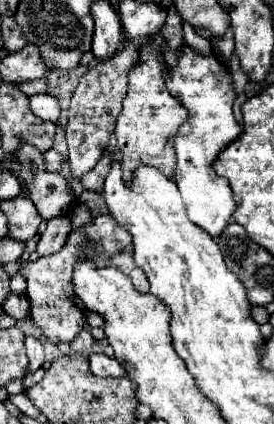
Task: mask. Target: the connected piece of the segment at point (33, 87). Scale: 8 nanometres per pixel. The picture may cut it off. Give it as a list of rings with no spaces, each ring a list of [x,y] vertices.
[[[45,78],[35,81],[18,84],[19,90],[23,91],[27,96],[44,93],[47,89],[47,80]]]

